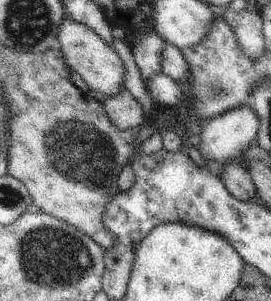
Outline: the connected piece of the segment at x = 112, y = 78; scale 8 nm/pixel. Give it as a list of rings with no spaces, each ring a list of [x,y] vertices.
[[[66,16],[58,28],[55,45],[62,51],[65,62],[71,70],[78,72],[92,90],[98,90],[106,96],[116,96],[118,90],[124,86],[126,68],[120,56],[114,51],[113,46],[106,44],[92,28],[82,22],[76,22]]]

